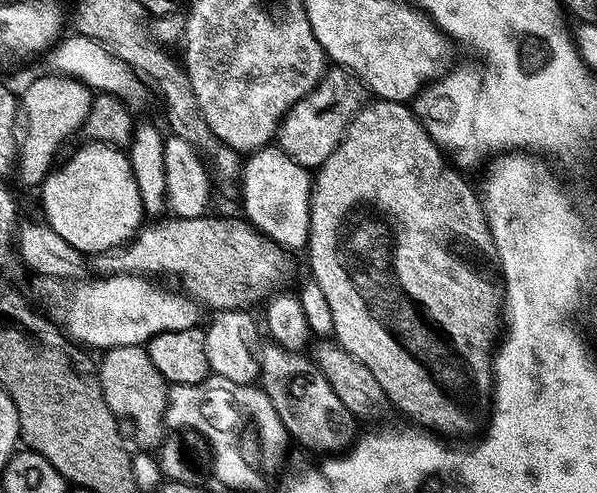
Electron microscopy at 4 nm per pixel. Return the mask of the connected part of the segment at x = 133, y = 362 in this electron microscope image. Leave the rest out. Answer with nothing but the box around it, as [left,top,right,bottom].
[98,346,169,451]

